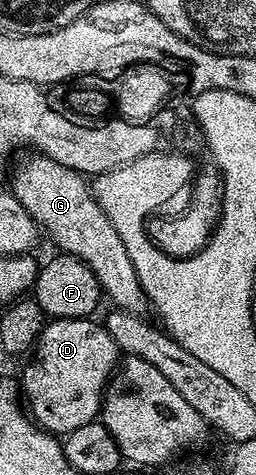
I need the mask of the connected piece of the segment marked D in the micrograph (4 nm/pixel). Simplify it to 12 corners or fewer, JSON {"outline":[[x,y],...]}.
{"outline":[[95,318],[45,322],[24,367],[36,426],[101,414],[121,355]]}

